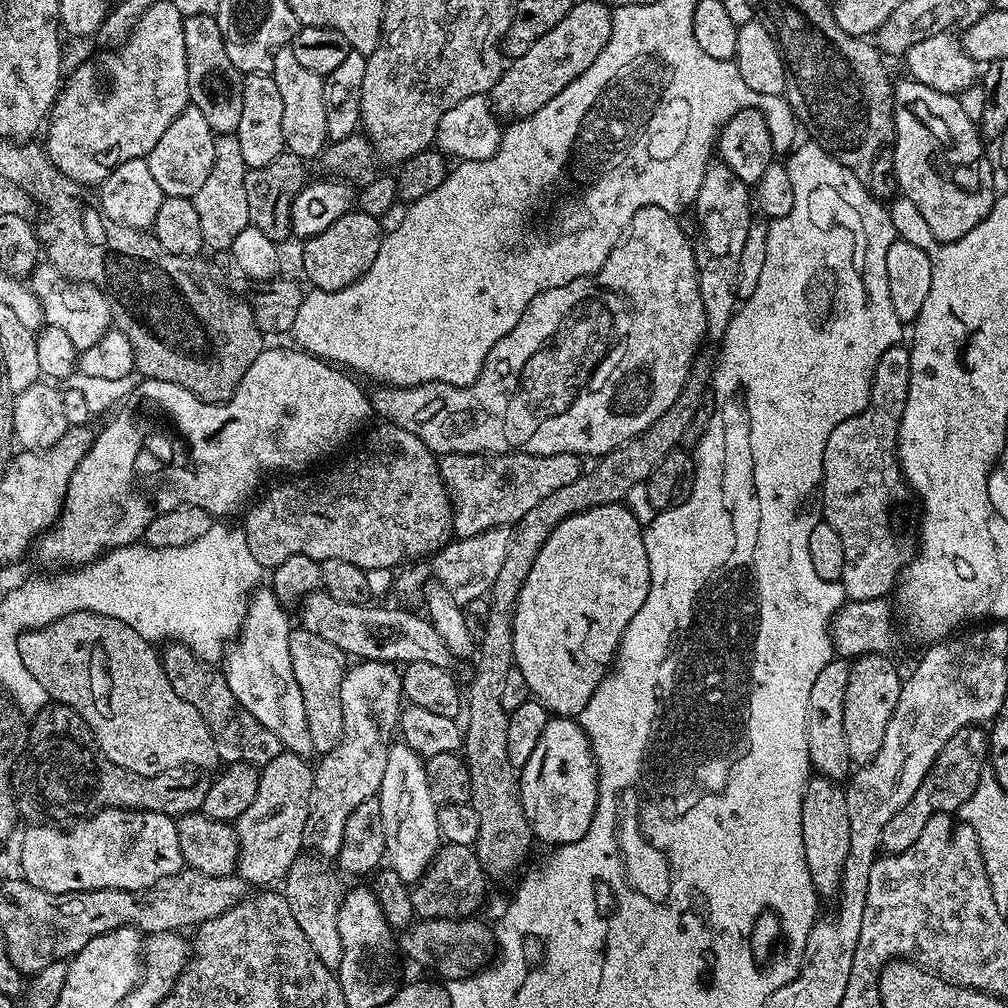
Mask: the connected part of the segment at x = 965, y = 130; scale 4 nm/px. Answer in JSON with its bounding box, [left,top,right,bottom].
[892,78,998,244]

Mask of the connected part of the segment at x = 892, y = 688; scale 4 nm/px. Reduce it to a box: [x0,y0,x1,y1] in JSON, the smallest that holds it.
[842,652,902,765]

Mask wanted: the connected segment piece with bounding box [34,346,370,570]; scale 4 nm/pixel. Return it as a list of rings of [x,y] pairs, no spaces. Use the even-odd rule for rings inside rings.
[[[265,347],[258,358],[250,365],[250,370],[246,370],[246,378],[238,386],[238,390],[224,404],[205,404],[198,399],[190,390],[178,386],[174,382],[162,382],[161,380],[150,380],[144,378],[127,399],[123,401],[120,413],[105,426],[101,432],[95,433],[90,450],[82,458],[70,478],[68,496],[64,499],[64,509],[60,511],[60,516],[53,527],[49,528],[34,545],[34,556],[40,564],[60,564],[61,569],[72,570],[77,566],[87,566],[96,559],[97,556],[109,552],[112,548],[121,548],[127,544],[135,544],[145,535],[147,527],[154,522],[156,516],[164,515],[176,507],[188,505],[190,507],[201,507],[213,518],[228,518],[236,511],[241,511],[240,504],[247,505],[253,499],[252,491],[256,488],[256,483],[263,478],[267,472],[272,472],[275,468],[296,468],[292,470],[308,470],[319,456],[324,456],[327,452],[332,452],[364,419],[370,416],[370,396],[363,392],[347,371],[333,366],[327,360],[321,360],[319,356],[311,356],[309,352],[301,350],[299,347],[292,348],[272,348]]]

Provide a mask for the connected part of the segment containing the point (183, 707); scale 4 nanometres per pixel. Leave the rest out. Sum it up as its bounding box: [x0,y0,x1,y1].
[16,612,221,776]

